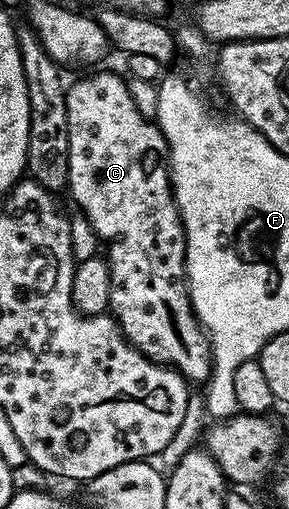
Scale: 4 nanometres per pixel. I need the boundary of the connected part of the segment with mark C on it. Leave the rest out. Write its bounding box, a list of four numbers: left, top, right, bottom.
[66,73,212,383]

